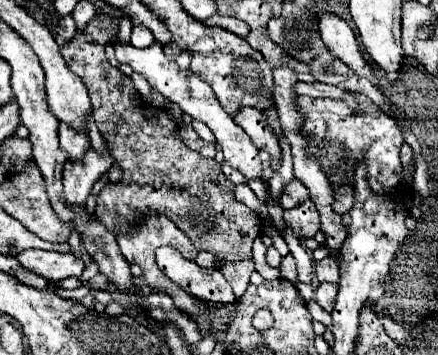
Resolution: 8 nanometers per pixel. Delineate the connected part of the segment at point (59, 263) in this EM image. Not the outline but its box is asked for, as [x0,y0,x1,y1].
[17,250,83,282]

